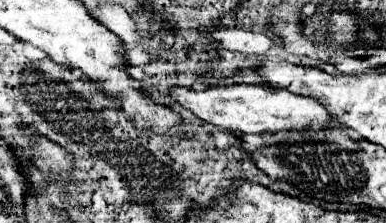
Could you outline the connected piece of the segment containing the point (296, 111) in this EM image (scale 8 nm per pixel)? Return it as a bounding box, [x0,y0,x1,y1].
[169,85,339,133]

